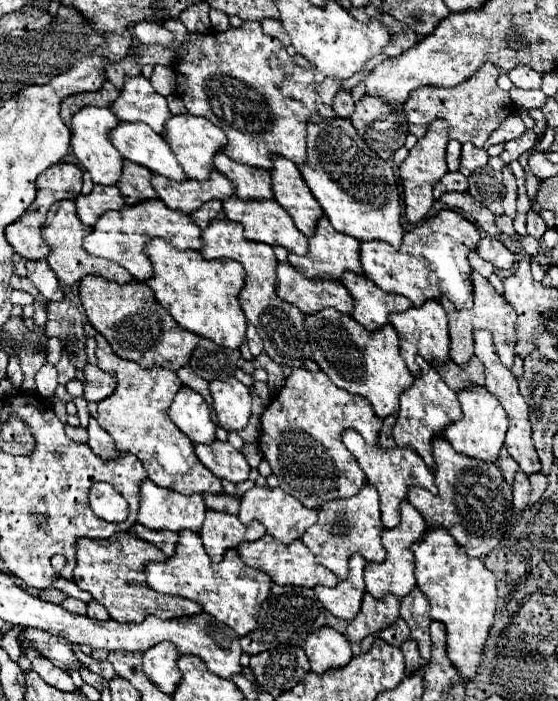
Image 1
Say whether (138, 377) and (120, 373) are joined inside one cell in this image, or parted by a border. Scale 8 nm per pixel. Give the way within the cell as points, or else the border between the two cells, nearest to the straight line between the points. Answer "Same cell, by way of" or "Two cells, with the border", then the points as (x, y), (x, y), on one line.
Same cell, by way of (129, 378)

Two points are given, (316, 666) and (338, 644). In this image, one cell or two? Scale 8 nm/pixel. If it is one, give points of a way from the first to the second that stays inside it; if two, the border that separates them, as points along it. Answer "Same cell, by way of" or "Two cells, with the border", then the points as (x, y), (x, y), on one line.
Same cell, by way of (337, 658)

